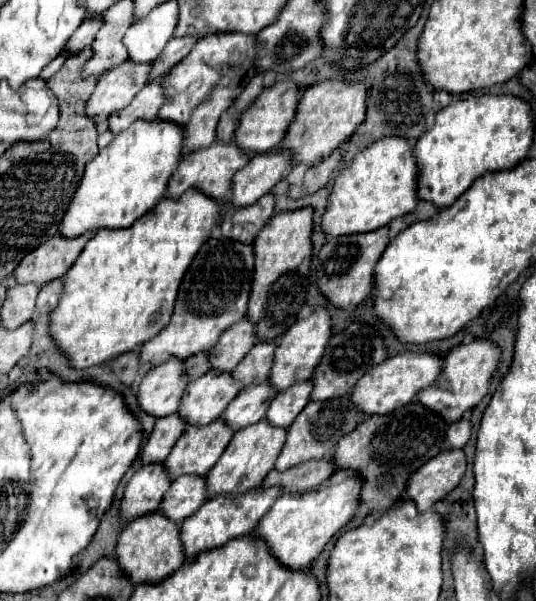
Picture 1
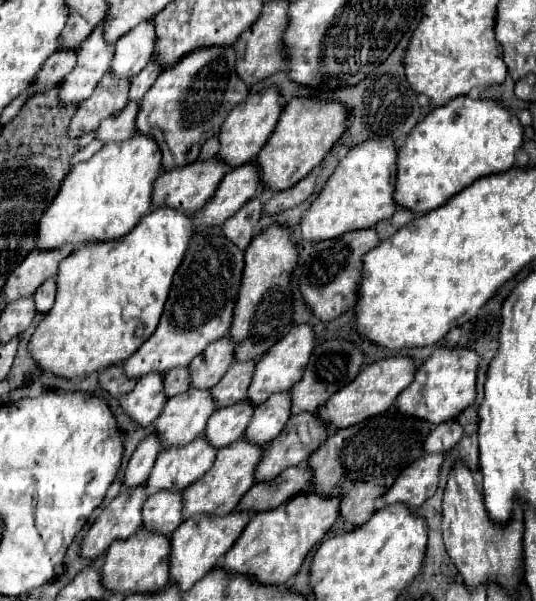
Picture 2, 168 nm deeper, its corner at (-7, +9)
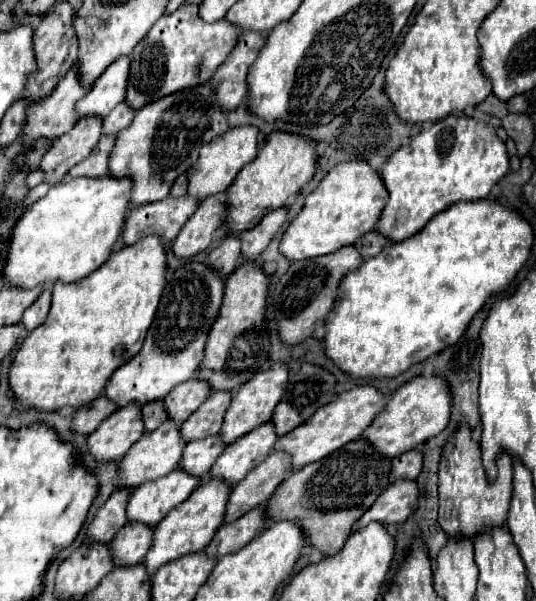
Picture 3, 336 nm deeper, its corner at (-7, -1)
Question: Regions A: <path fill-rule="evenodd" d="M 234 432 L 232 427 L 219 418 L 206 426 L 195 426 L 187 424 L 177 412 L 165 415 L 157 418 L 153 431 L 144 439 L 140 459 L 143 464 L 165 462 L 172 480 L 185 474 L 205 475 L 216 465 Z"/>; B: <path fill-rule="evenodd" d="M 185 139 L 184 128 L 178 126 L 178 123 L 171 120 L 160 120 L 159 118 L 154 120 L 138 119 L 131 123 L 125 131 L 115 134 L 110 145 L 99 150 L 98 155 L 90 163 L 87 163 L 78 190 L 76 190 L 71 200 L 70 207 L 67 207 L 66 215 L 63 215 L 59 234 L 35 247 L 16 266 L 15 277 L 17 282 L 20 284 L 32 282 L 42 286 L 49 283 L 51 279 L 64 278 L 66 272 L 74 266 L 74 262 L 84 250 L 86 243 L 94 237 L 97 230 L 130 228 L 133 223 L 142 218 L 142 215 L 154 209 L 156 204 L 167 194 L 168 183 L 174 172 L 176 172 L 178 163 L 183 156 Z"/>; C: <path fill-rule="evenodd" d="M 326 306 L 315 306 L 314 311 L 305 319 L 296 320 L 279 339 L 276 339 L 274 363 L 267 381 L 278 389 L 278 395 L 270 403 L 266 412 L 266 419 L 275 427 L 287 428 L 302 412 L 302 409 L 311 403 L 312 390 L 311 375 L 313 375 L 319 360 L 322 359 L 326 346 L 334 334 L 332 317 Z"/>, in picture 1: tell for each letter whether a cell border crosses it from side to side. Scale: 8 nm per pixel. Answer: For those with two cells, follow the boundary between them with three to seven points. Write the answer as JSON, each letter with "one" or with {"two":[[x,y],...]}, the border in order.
{"A":{"two":[[187,424],[165,456],[165,461]]},"B":{"two":[[94,232],[91,229],[76,237],[67,237],[59,234]]},"C":{"two":[[310,378],[295,382],[279,392]]}}

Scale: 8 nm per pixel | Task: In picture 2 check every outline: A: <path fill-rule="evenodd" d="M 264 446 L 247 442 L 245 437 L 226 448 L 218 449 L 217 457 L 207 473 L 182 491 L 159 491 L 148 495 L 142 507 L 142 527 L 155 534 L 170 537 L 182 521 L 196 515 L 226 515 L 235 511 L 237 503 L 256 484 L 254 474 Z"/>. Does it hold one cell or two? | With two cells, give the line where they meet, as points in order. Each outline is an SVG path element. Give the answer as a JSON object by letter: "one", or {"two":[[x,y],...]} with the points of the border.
{"A":{"two":[[182,491],[182,506],[182,520]]}}

